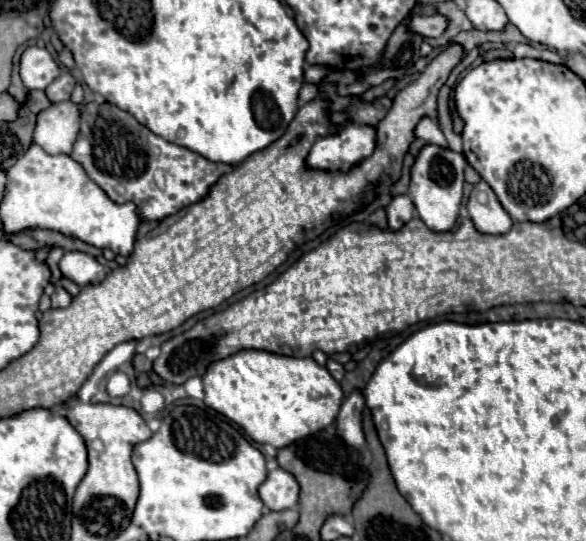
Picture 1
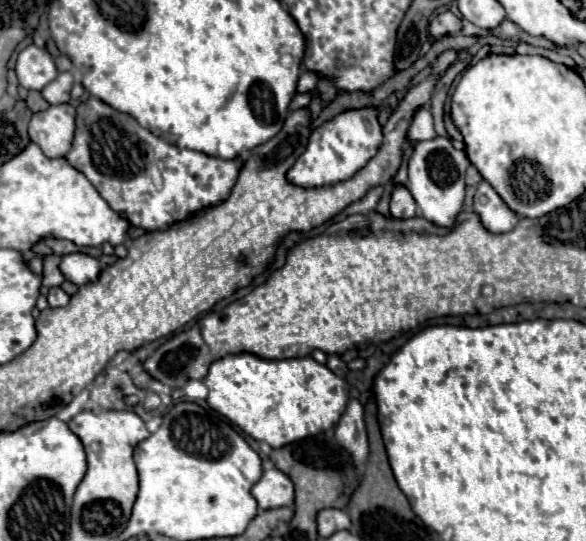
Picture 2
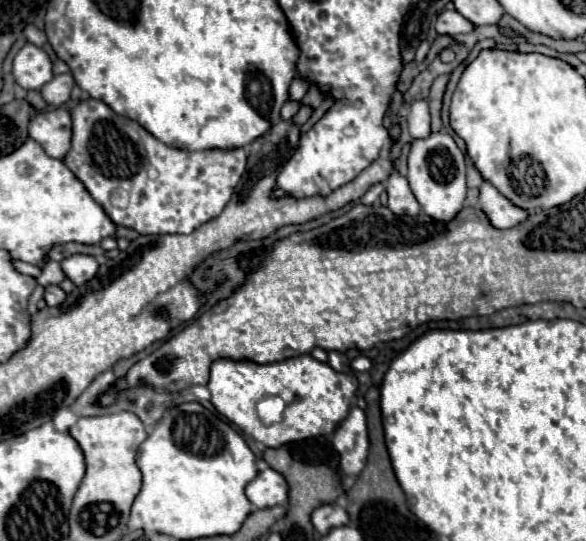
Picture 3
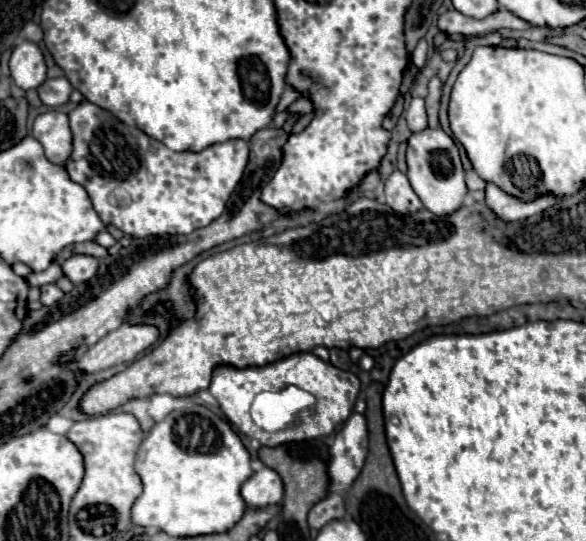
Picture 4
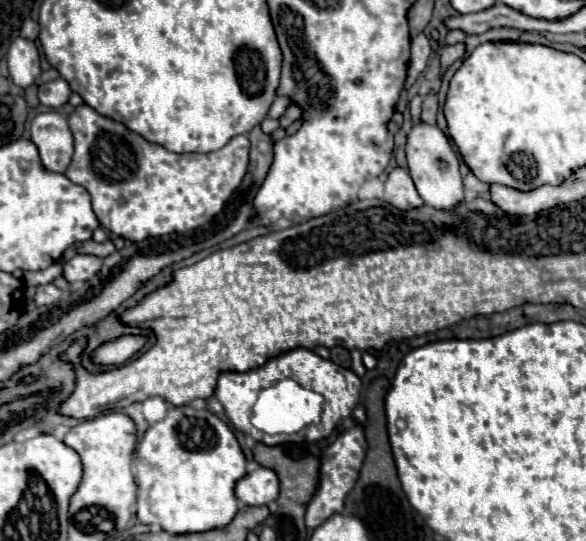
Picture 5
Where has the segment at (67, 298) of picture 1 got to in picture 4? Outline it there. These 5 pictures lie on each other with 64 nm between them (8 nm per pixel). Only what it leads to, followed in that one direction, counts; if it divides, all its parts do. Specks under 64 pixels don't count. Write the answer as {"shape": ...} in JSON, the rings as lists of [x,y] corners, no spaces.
{"shape":[[[46,284],[46,286],[42,286],[40,302],[46,304],[46,306],[52,306],[52,304],[56,304],[62,296],[64,296],[64,292],[62,292],[56,284]]]}

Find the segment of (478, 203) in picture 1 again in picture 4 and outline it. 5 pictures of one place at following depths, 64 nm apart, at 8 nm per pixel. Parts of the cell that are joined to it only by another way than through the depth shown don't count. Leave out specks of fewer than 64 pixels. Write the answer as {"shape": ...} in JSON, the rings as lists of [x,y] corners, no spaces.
{"shape":[[[486,184],[486,206],[502,220],[502,222],[518,222],[518,220],[526,220],[528,216],[534,216],[536,212],[544,212],[546,208],[556,204],[556,198],[546,194],[540,196],[534,202],[522,202],[506,192],[502,192],[498,186],[494,184]]]}

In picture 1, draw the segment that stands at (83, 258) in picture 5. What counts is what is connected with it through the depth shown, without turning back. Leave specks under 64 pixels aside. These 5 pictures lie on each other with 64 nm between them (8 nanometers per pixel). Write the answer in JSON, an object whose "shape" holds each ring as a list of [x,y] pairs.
{"shape":[[[66,252],[60,260],[60,270],[64,278],[76,282],[78,286],[100,284],[100,280],[106,276],[106,268],[84,252]]]}

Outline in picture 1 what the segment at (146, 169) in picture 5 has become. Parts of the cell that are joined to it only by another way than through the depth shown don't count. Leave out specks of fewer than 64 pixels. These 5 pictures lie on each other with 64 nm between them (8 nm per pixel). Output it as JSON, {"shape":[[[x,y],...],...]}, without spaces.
{"shape":[[[90,102],[82,108],[80,134],[70,156],[84,166],[88,176],[114,202],[134,202],[144,220],[164,220],[180,208],[202,200],[210,186],[232,170],[232,166],[208,162],[188,148],[166,142],[110,102]]]}

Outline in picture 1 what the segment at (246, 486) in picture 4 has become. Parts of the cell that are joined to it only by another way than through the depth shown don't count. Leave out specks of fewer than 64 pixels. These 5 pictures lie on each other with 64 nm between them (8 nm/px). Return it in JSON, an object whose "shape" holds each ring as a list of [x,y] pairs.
{"shape":[[[284,468],[268,472],[266,482],[260,486],[260,498],[268,510],[286,510],[298,506],[300,484]]]}

